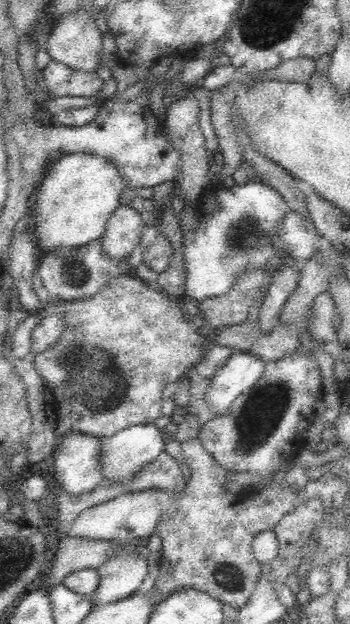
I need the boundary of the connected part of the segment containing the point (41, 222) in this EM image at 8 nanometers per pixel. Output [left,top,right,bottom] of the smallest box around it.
[30,153,125,253]

